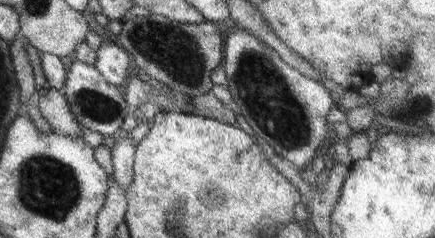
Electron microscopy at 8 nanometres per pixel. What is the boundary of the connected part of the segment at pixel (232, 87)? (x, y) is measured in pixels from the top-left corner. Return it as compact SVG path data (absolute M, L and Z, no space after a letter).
M236 25L225 39L222 60L227 90L243 120L277 156L300 172L305 170L327 136L327 113L338 106L334 94L319 81L291 68L270 46Z

